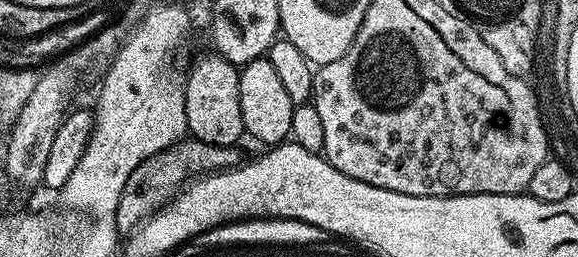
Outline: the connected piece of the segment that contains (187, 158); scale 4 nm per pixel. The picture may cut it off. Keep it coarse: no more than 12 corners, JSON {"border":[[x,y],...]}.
{"border":[[184,140],[129,176],[115,213],[127,236],[188,180],[240,165],[235,146]]}

